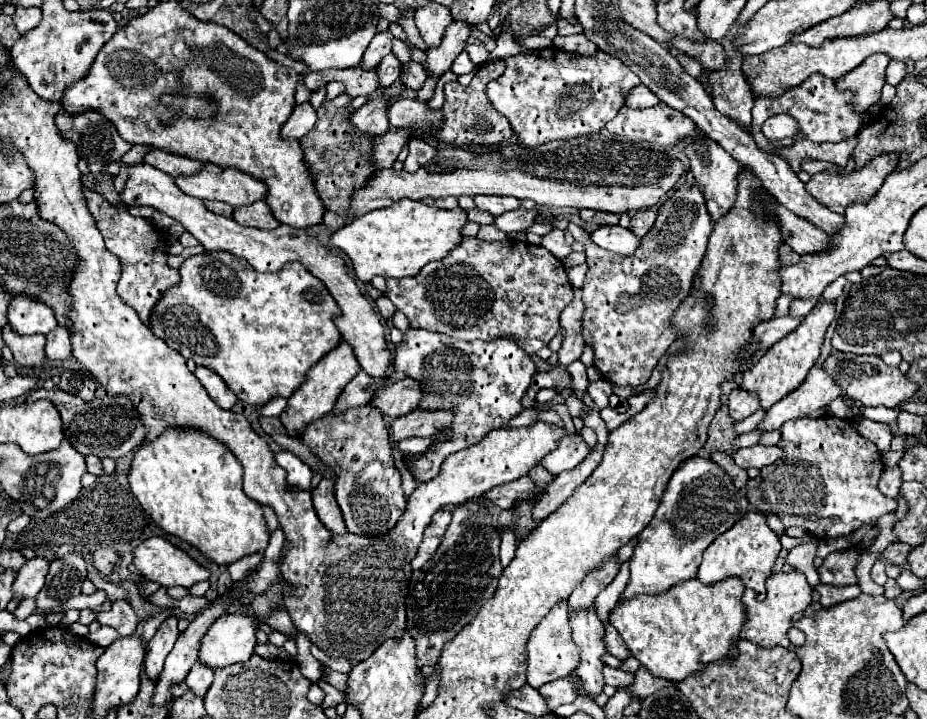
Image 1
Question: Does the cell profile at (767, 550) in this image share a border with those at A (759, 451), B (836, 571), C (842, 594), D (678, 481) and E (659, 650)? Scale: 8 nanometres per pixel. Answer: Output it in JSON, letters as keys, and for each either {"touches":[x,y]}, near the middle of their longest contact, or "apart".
{"A":"apart","B":"apart","C":"apart","D":{"touches":[717,537]},"E":{"touches":[722,579]}}

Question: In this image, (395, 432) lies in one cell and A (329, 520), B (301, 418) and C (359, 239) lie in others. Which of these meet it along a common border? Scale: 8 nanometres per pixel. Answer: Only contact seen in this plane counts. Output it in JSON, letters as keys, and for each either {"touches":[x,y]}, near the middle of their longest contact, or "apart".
{"A":"apart","B":"apart","C":"apart"}

